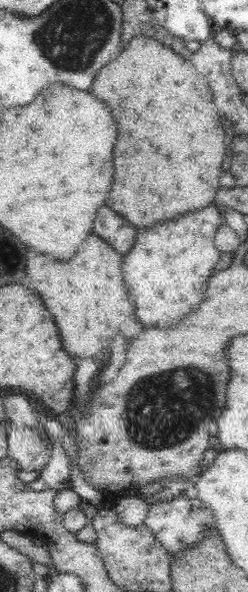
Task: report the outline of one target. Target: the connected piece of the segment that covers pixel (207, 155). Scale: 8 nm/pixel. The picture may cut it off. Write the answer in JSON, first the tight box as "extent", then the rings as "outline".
{"extent":[91,37,227,230],"outline":[[[133,37],[133,42],[129,43],[127,50],[115,56],[115,60],[97,74],[91,94],[103,100],[111,108],[115,122],[121,122],[117,124],[119,128],[117,138],[123,140],[117,140],[113,150],[115,180],[107,200],[107,206],[111,210],[115,210],[119,216],[129,220],[137,230],[143,230],[157,222],[173,220],[181,214],[195,212],[215,204],[215,196],[221,187],[219,185],[221,162],[225,160],[227,146],[223,143],[221,116],[213,104],[211,90],[205,78],[195,70],[195,66],[189,60],[185,62],[173,49],[153,38]]]}

